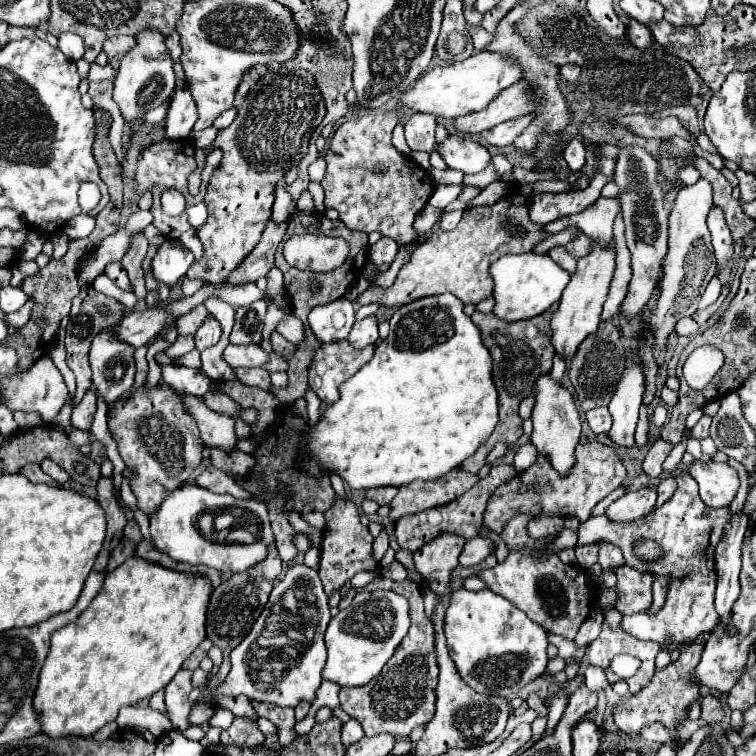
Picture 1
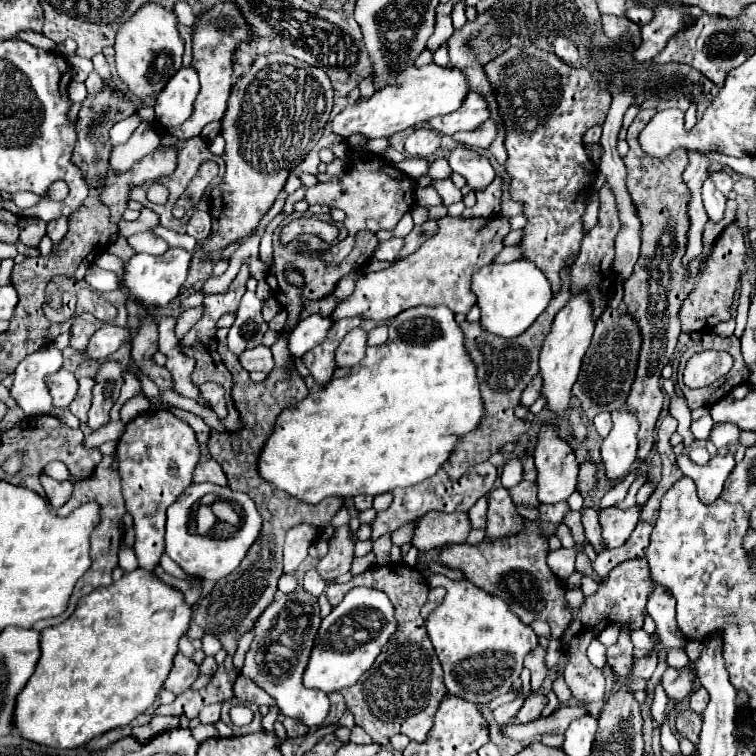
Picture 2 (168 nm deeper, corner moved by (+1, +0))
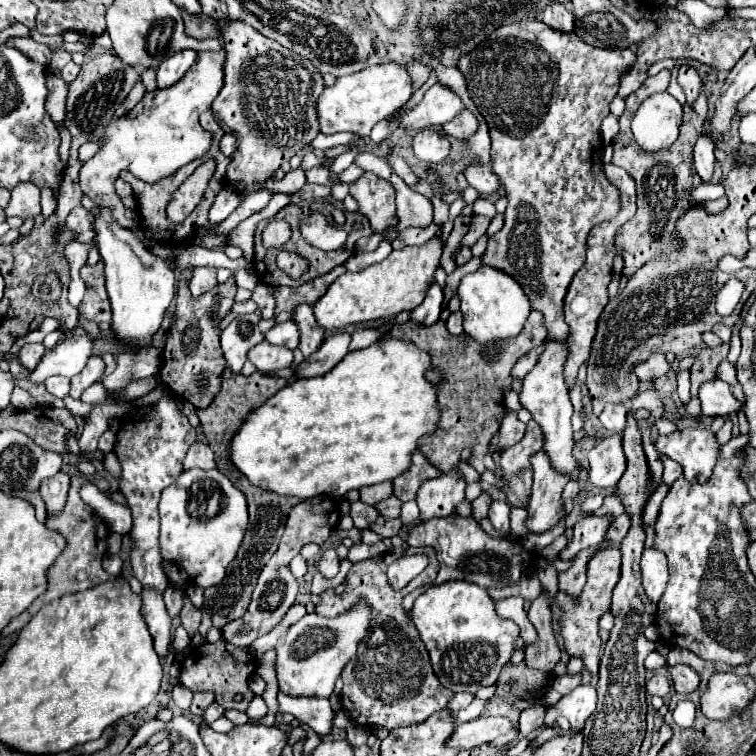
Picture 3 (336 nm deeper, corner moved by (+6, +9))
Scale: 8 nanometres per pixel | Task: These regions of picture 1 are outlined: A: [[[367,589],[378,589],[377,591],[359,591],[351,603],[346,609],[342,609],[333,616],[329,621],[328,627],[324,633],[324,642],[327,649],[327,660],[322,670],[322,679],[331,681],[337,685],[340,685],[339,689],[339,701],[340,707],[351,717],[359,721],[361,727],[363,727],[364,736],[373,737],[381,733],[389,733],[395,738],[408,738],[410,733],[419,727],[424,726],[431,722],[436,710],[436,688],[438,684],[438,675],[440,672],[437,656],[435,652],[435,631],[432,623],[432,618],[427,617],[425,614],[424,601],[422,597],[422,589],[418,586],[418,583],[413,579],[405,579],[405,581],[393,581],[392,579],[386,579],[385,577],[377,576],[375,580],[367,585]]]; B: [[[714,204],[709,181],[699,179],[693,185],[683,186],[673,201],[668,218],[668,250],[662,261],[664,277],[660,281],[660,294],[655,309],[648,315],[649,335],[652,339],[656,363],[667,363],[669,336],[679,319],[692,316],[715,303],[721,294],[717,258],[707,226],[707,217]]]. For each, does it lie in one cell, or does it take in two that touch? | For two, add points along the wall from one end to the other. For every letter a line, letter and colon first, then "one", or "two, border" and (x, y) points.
A: two, border (378, 590), (394, 590), (406, 599), (409, 627), (377, 675), (360, 686), (341, 687)
B: two, border (717, 272), (706, 283), (696, 306), (698, 310)

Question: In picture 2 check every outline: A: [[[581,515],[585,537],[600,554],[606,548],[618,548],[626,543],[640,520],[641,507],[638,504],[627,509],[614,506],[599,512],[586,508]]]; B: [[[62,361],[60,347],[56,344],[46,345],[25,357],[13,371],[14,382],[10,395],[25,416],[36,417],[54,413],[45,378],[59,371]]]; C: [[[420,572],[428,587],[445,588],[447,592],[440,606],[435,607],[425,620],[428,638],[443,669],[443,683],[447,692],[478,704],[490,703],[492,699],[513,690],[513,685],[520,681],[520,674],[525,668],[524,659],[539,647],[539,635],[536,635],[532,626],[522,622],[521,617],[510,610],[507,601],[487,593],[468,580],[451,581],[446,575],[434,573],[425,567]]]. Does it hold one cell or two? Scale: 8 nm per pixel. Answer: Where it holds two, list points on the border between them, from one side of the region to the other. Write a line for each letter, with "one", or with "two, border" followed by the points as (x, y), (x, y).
A: two, border (599, 512), (600, 533), (602, 543), (606, 547)
B: one
C: one

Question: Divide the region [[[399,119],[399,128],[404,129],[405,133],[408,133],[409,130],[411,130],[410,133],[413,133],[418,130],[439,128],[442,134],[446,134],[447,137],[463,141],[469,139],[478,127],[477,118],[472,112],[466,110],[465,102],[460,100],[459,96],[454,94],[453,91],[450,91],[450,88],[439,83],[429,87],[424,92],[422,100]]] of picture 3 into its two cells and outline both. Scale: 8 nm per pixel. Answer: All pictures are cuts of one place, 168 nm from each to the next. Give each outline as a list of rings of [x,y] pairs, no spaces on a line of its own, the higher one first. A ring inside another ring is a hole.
[[[439,83],[429,87],[424,92],[422,100],[403,117],[399,117],[399,128],[405,133],[418,130],[440,128],[443,124],[453,120],[456,114],[466,109],[465,102],[450,88]]]
[[[463,109],[453,117],[453,120],[439,128],[447,137],[463,140],[469,139],[477,131],[478,120],[469,110]]]

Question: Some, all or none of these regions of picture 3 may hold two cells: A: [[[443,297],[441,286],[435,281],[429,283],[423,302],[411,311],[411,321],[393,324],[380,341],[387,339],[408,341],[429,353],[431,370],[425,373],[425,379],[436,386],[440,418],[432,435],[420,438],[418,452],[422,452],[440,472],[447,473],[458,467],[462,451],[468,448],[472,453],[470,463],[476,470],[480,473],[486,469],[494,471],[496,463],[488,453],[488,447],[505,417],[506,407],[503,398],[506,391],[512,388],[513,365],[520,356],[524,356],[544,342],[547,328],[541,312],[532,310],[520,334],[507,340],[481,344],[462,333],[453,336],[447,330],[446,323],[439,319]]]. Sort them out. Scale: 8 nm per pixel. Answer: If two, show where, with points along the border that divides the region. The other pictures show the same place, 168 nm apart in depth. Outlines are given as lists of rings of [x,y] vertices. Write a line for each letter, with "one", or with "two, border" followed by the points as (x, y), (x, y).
A: two, border (439, 320), (431, 324), (411, 322)

